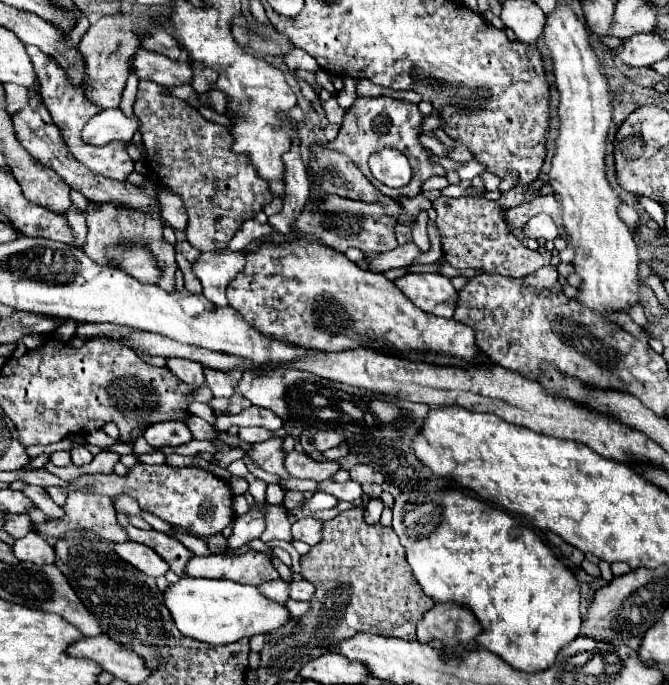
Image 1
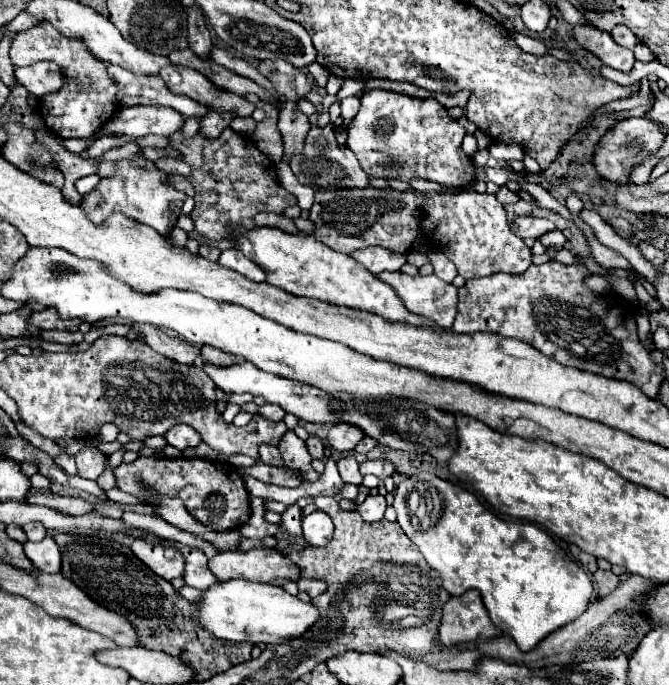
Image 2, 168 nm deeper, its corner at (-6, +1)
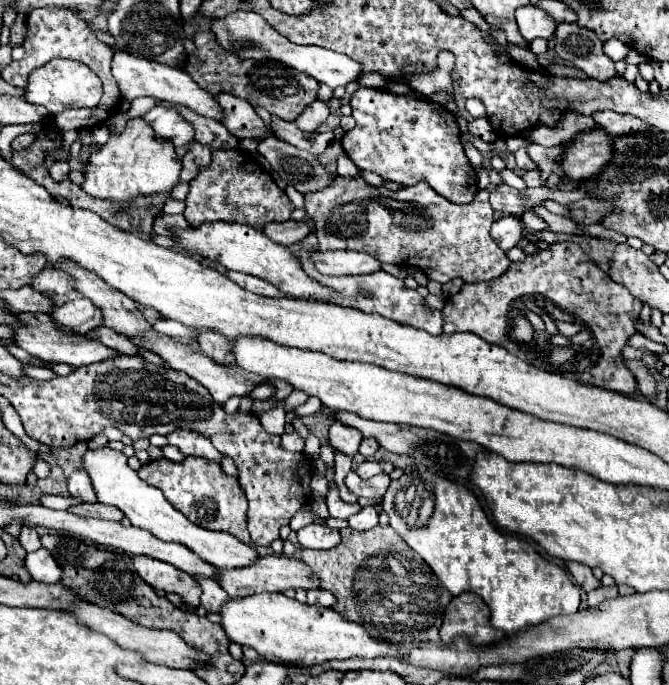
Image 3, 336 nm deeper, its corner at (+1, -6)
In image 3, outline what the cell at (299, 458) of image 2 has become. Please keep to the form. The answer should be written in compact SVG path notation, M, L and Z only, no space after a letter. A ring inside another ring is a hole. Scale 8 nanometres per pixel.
M294 432L294 434L282 434L282 448L286 452L296 452L300 454L304 448L304 440Z

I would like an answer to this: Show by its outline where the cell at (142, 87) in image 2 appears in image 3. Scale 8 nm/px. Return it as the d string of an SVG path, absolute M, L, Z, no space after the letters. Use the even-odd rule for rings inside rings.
M158 102L164 108L176 108L178 112L182 112L182 116L194 126L196 136L194 140L198 140L200 144L208 144L210 148L238 148L238 138L234 138L220 122L212 120L212 118L204 118L196 112L190 112L190 108L180 108L180 104L168 104Z

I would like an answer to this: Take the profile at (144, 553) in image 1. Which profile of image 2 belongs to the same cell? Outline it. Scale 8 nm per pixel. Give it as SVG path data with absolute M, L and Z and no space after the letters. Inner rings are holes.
M135 539L131 545L133 553L159 577L171 581L175 577L183 577L185 573L185 557L167 545L153 545L143 539Z

